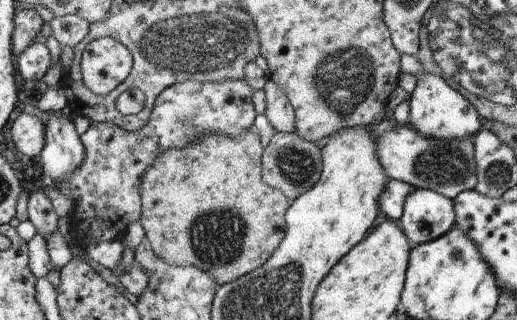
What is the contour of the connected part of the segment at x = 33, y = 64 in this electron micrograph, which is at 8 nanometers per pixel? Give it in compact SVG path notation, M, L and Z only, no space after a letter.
M41 41L32 43L17 60L17 72L27 81L41 80L51 66L51 52Z

